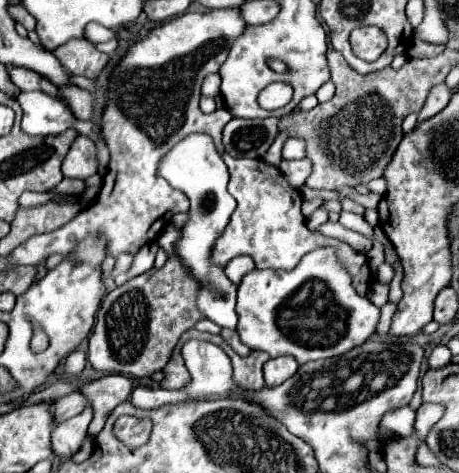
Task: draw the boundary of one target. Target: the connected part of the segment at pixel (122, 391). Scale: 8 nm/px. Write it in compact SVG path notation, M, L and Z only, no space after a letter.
M121 374L103 376L95 382L81 386L81 392L89 398L95 414L89 424L89 432L101 432L107 416L131 396L131 390L133 390L131 380Z

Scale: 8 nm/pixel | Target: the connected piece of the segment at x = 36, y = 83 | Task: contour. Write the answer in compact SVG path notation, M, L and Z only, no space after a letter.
M13 68L9 72L13 84L21 90L21 92L29 92L29 90L39 90L45 92L49 96L59 96L59 90L49 82L43 80L43 76L35 76L35 72L27 72L25 68Z

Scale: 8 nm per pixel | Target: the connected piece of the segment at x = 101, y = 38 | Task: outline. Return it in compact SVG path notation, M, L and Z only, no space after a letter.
M89 24L89 26L87 26L87 40L93 42L93 44L107 42L107 40L111 40L113 36L115 36L115 34L113 34L111 30L107 30L107 28L99 26L99 24Z

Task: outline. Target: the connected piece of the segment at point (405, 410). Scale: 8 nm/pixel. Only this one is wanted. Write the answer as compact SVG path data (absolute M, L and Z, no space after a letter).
M401 406L395 412L393 410L387 412L387 416L383 416L383 420L381 420L381 426L389 428L395 434L407 436L411 432L411 426L413 426L413 420L415 420L413 416L415 416L415 412L409 406Z

